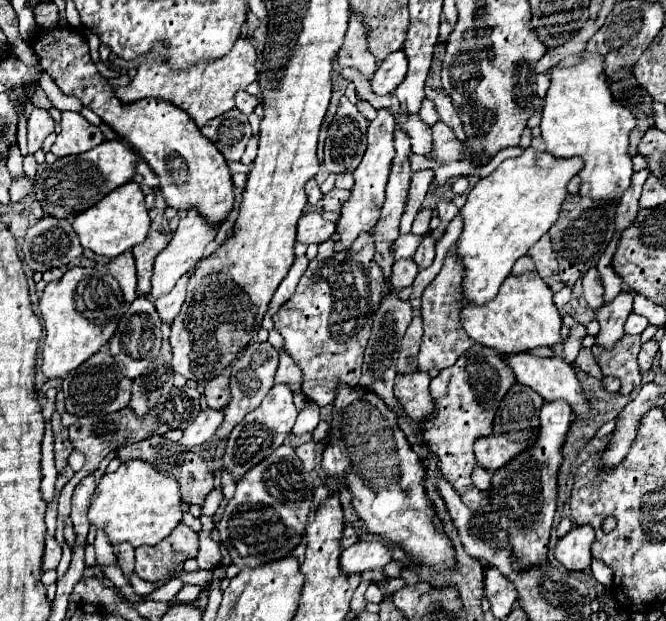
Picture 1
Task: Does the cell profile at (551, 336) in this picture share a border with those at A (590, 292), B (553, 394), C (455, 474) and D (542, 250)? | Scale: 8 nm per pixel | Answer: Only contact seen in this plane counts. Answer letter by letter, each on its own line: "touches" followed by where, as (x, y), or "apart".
A: apart
B: touches (516, 353)
C: touches (490, 348)
D: touches (543, 280)

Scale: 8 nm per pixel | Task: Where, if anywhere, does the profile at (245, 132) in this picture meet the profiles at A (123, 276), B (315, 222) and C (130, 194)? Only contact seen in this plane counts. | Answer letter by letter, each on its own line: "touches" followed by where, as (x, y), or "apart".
A: apart
B: apart
C: apart

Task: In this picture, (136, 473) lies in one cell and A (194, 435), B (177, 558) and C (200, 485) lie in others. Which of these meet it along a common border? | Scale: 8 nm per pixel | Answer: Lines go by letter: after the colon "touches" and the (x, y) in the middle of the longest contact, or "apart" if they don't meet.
A: apart
B: touches (160, 540)
C: touches (177, 484)

